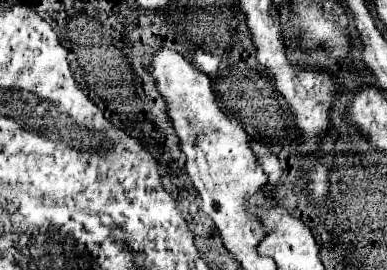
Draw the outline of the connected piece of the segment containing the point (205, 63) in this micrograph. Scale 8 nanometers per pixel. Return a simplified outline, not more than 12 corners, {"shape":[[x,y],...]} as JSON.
{"shape":[[195,52],[193,62],[201,72],[217,72],[219,58],[205,54]]}

